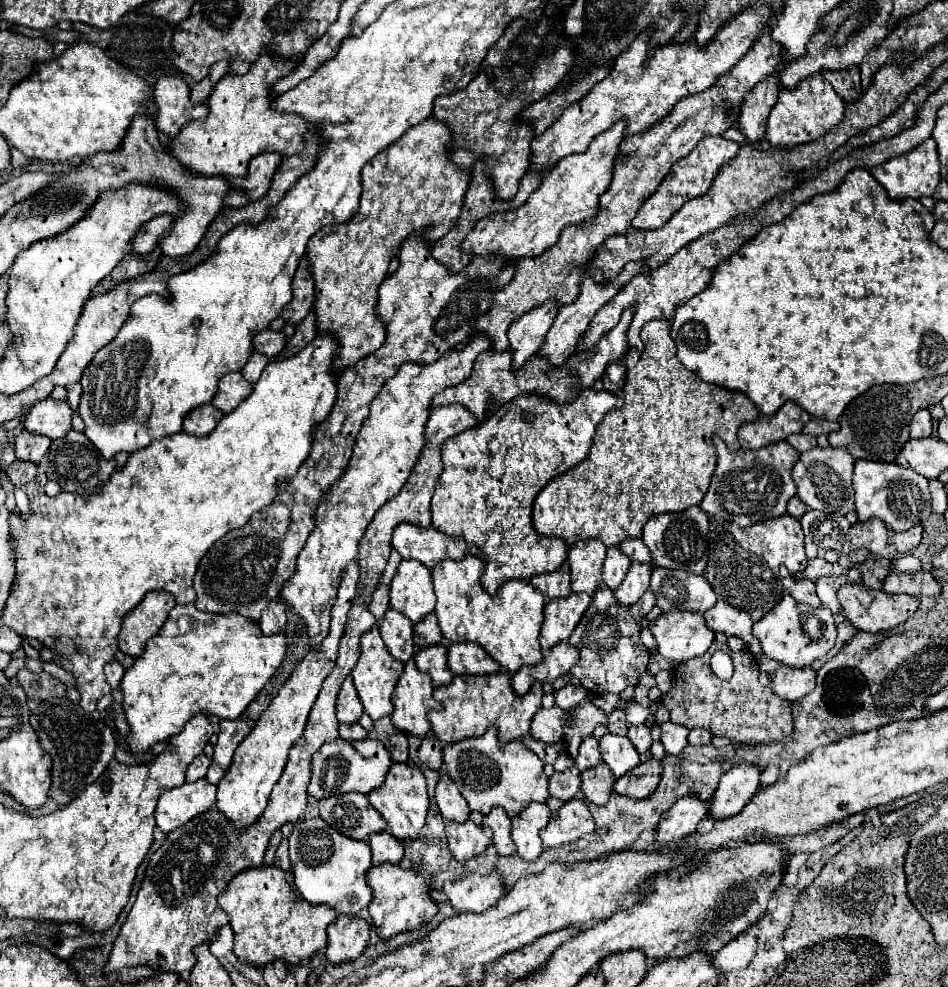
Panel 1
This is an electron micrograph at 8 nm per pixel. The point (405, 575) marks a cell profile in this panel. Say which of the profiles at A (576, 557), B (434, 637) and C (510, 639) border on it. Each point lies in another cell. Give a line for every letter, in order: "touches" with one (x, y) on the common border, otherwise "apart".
A: apart
B: touches (423, 617)
C: touches (433, 590)

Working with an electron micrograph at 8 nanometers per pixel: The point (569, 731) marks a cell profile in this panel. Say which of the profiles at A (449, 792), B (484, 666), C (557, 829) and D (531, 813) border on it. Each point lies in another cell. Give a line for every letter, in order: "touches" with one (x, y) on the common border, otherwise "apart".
A: apart
B: apart
C: apart
D: apart

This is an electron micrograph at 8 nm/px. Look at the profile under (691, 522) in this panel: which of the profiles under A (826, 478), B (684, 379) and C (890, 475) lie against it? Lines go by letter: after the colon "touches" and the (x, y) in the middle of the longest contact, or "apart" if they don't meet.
A: apart
B: touches (666, 512)
C: apart

